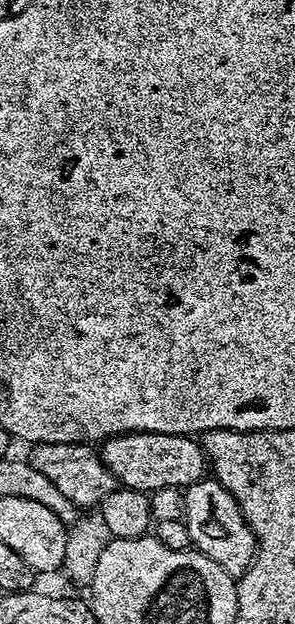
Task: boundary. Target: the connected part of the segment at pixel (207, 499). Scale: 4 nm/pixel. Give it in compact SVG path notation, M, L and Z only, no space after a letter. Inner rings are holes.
M206 477L200 483L192 483L184 488L185 510L183 518L191 533L191 544L202 555L211 557L231 576L239 577L252 565L257 554L257 538L247 525L235 497L222 484L212 477Z

